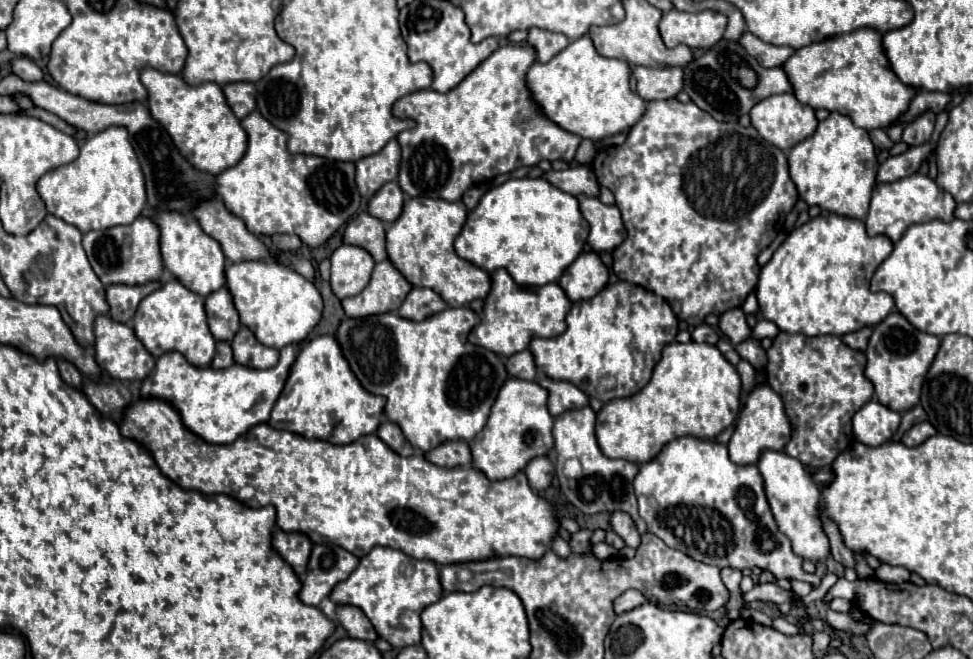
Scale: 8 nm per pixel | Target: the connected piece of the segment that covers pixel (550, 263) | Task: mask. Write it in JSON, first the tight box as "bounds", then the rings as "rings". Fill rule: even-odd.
{"bounds":[456,179,588,285],"rings":[[[508,179],[502,185],[490,189],[468,215],[462,233],[456,239],[456,253],[474,263],[476,267],[492,273],[504,267],[518,285],[546,285],[562,277],[566,267],[582,253],[588,237],[588,221],[580,213],[580,203],[574,195],[560,191],[548,179]]]}

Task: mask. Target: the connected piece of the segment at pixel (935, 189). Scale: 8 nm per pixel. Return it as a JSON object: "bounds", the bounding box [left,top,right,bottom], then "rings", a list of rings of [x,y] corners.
{"bounds":[864,173,956,243],"rings":[[[914,173],[914,175],[908,175],[894,183],[878,183],[874,187],[870,211],[864,219],[864,223],[866,223],[866,231],[870,235],[886,235],[896,243],[912,223],[926,223],[926,221],[934,221],[934,219],[952,221],[954,209],[956,209],[956,201],[948,191],[940,189],[928,175]]]}

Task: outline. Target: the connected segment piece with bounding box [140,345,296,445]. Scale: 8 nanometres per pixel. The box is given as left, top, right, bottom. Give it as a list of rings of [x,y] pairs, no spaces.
[[[292,345],[282,349],[280,361],[272,369],[244,369],[244,365],[234,363],[226,369],[214,367],[194,367],[190,365],[182,353],[170,351],[164,353],[154,371],[144,379],[142,397],[158,397],[174,403],[180,411],[184,425],[202,437],[208,443],[224,445],[236,441],[250,427],[258,423],[266,423],[270,419],[270,411],[280,397],[280,391],[286,383],[290,367],[296,359],[296,351]]]

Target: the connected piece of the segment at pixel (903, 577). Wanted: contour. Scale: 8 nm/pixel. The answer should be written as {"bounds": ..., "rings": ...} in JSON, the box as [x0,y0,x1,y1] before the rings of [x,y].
{"bounds":[876,563,910,583],"rings":[[[880,563],[880,567],[876,569],[876,577],[880,581],[886,581],[886,583],[904,583],[910,579],[910,571],[904,569],[904,567],[894,567],[894,565],[888,565],[888,563]]]}

